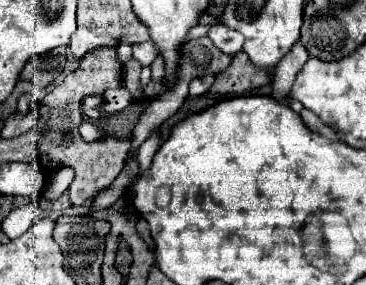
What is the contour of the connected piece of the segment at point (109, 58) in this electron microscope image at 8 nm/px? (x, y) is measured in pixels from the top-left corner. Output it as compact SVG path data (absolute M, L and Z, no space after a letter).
M95 48L81 58L79 68L69 72L65 80L55 86L37 106L37 122L41 122L41 132L37 140L39 148L39 166L45 176L61 170L71 168L75 178L67 190L69 200L73 206L81 206L87 200L95 198L97 192L111 186L117 178L121 168L125 166L127 152L131 150L131 138L115 138L105 136L95 142L85 142L79 134L79 126L83 122L83 100L87 96L101 96L107 88L121 88L123 84L123 64L119 62L115 48Z

